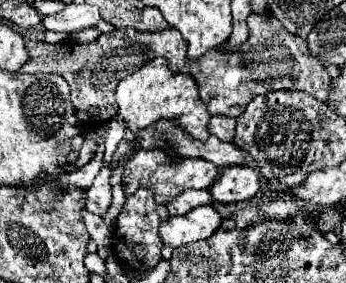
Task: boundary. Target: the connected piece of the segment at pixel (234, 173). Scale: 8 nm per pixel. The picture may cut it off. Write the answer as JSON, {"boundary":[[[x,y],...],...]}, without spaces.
{"boundary":[[[230,165],[220,171],[220,177],[210,187],[210,193],[220,203],[238,203],[252,199],[260,189],[258,173],[248,165]]]}

